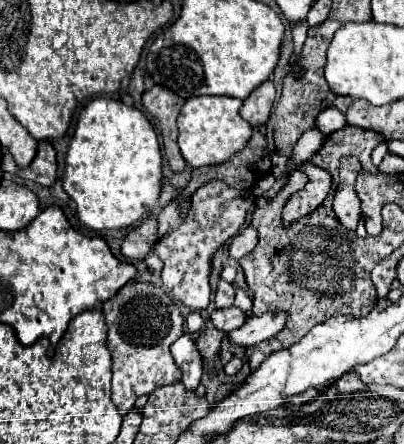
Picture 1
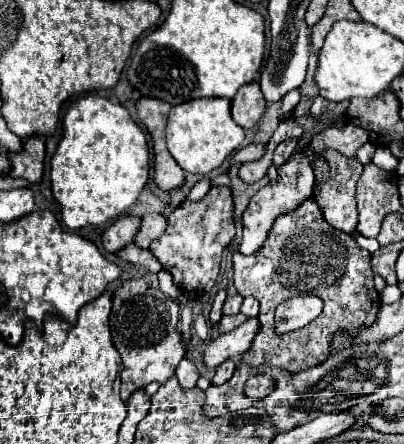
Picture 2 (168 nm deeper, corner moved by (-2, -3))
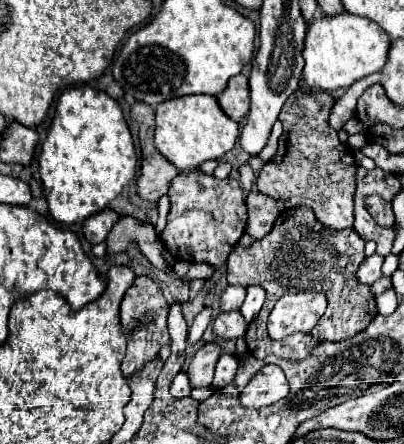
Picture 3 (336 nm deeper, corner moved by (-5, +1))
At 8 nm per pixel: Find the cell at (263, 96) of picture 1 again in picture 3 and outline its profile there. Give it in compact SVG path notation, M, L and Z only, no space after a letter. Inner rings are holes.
M235 75L227 89L217 95L219 105L233 121L243 121L249 111L249 87L245 75Z

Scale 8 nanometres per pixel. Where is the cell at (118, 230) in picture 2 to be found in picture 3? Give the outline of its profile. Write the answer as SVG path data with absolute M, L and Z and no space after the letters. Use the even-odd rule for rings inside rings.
M103 209L101 213L89 217L89 219L85 221L85 225L83 225L83 233L85 233L87 241L89 241L91 245L105 243L105 239L107 239L107 235L109 235L111 227L113 227L119 219L121 219L121 215L115 213L115 211L111 211L111 209Z

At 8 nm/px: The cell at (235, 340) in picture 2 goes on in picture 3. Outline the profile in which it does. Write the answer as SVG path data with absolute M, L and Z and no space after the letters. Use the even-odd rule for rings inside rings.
M205 343L203 347L199 347L199 351L193 355L191 365L187 369L193 387L211 385L215 363L217 363L219 355L221 355L221 347L217 343Z

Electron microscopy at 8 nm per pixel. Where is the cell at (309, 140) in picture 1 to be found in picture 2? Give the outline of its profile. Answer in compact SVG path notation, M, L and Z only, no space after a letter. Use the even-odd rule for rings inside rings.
M298 149L290 161L286 161L282 167L278 167L278 179L276 183L268 183L264 185L250 201L248 209L244 211L242 219L244 219L244 233L242 233L242 241L238 251L244 255L252 255L256 249L262 247L272 223L276 217L294 211L296 207L300 207L310 195L312 195L312 185L314 185L314 171L308 163L308 159L304 159L302 149Z

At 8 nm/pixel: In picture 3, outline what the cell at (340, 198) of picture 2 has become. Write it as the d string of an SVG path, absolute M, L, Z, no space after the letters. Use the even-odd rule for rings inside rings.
M297 89L281 109L283 135L279 139L279 149L275 157L261 169L257 187L261 193L279 199L283 197L287 207L309 205L315 217L331 229L353 227L353 195L355 195L355 173L357 163L353 151L345 147L339 133L329 127L327 117L335 99L325 93L305 93Z

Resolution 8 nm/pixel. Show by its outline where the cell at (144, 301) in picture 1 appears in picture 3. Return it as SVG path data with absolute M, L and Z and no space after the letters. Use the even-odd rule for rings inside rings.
M149 275L135 277L133 287L125 293L121 301L121 329L129 337L127 353L121 363L121 371L125 377L131 377L135 371L141 371L145 363L157 359L163 345L171 345L171 337L167 331L167 313L169 313L169 303L165 301L159 285Z

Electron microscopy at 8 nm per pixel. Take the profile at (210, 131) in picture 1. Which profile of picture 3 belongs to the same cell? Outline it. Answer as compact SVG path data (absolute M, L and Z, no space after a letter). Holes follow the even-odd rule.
M213 95L175 97L155 107L155 147L179 171L193 171L209 159L221 159L239 139L239 125L229 119Z

